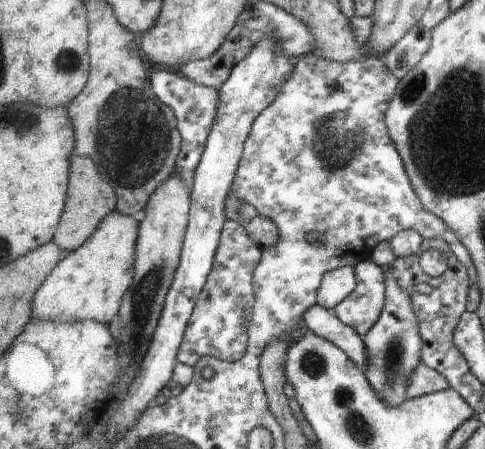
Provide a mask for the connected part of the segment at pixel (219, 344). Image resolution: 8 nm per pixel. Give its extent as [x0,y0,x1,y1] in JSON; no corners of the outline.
[177,219,262,367]

